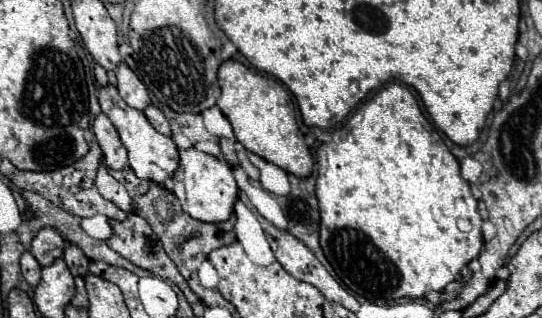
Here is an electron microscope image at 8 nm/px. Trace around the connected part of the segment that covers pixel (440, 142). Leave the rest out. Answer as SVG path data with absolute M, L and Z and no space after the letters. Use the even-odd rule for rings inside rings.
M390 83L390 85L382 87L380 91L376 91L374 97L370 97L368 101L358 105L354 115L340 129L336 129L332 133L330 143L324 143L318 147L316 161L320 165L320 175L316 179L316 197L320 211L320 245L324 249L326 259L334 267L338 279L352 293L356 293L368 301L372 301L372 299L374 301L394 301L394 299L402 299L402 297L422 299L428 291L442 291L448 283L452 283L458 277L458 273L464 265L468 265L472 259L476 259L480 255L484 239L482 239L482 231L480 231L482 217L478 213L478 201L474 199L470 185L460 175L460 163L450 153L444 139L438 137L438 133L426 121L426 117L422 115L420 107L418 107L418 101L410 93L410 89L406 89L398 83Z

